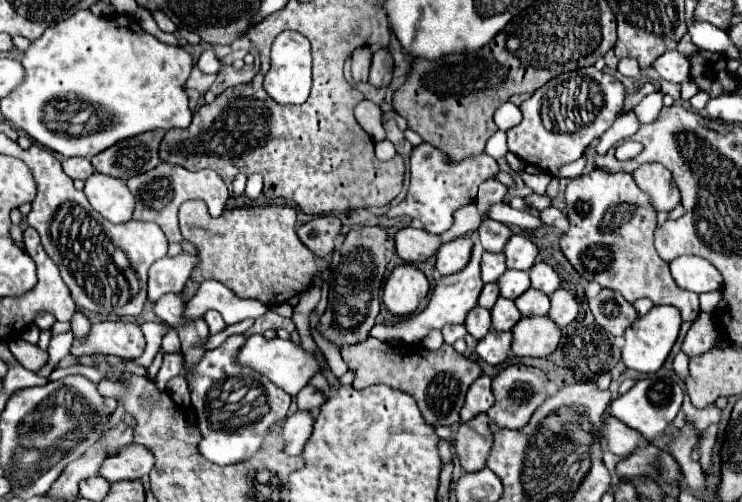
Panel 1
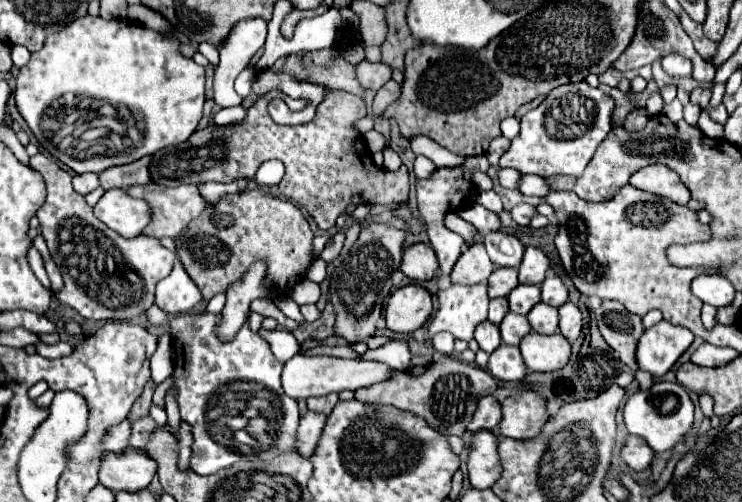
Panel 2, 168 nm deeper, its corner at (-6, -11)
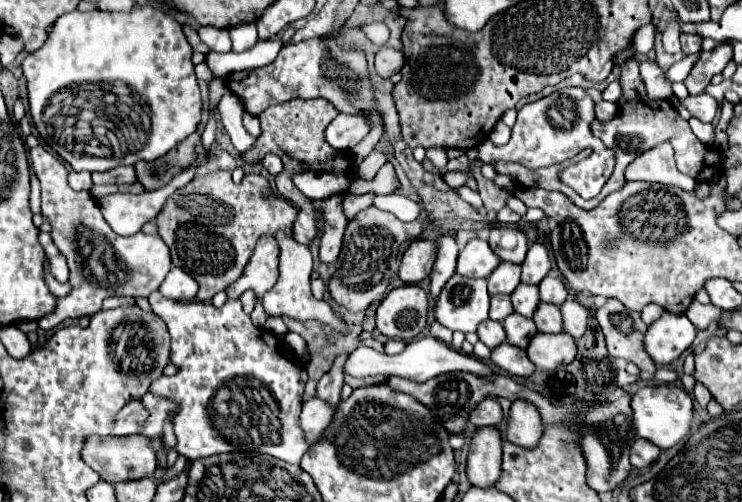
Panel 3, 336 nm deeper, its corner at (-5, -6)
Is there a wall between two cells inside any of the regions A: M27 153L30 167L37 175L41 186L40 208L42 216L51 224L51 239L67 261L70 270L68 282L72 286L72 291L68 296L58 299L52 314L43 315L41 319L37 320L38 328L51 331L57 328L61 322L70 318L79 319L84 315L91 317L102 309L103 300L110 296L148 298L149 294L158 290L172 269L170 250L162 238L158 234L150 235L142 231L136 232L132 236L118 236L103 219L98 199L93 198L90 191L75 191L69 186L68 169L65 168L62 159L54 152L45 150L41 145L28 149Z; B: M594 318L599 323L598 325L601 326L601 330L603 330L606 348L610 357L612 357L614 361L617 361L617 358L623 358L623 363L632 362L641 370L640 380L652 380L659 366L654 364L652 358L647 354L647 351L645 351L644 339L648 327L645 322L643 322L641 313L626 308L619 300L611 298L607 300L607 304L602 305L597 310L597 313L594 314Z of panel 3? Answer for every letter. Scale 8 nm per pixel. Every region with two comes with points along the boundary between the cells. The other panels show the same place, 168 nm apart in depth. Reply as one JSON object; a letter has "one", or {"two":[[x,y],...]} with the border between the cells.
{"A":"one","B":"one"}

